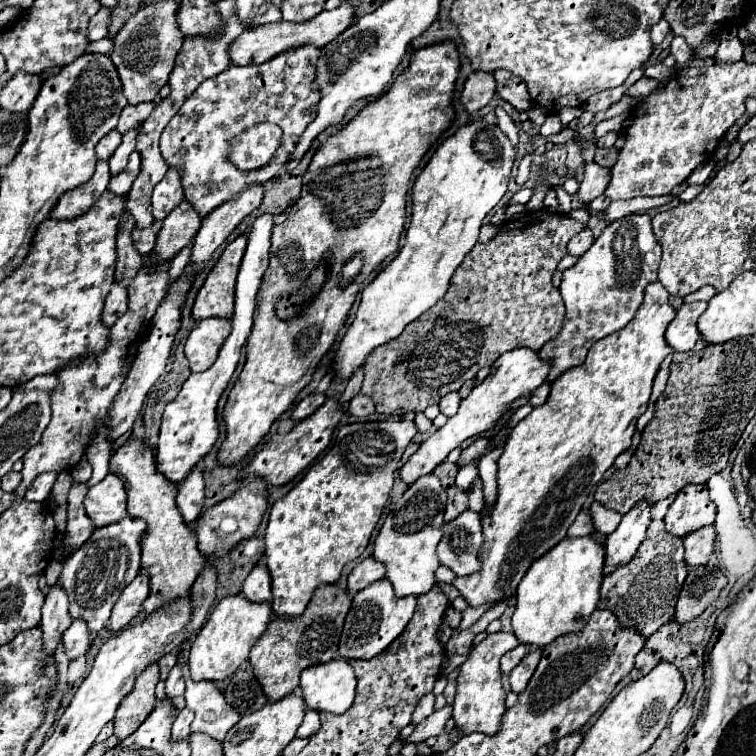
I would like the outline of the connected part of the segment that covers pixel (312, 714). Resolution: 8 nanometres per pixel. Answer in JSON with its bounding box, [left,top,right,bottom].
[297,709,319,737]

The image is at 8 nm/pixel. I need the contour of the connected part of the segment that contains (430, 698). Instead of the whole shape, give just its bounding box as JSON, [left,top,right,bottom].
[411,693,435,725]

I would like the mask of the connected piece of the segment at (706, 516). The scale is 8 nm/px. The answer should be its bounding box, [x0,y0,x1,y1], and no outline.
[665,485,715,537]

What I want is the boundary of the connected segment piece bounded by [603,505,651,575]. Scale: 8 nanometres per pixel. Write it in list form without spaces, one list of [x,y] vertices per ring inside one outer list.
[[[637,505],[639,509],[631,509],[627,515],[623,515],[623,521],[619,523],[617,531],[611,533],[605,541],[607,557],[603,573],[609,575],[621,565],[627,565],[633,555],[637,553],[641,541],[645,539],[645,531],[651,523],[651,505]]]

